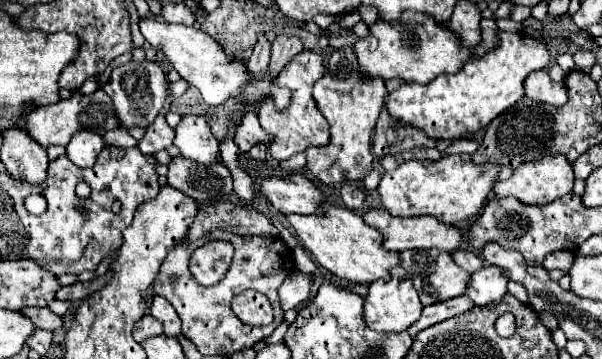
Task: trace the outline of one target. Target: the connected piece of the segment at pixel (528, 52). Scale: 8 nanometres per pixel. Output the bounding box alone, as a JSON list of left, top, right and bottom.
[386,33,550,141]

